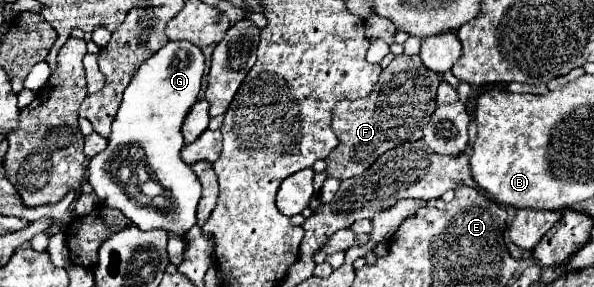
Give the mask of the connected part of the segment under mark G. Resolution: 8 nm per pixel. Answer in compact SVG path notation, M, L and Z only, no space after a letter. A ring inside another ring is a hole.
M170 41L158 49L140 65L126 87L122 105L112 123L108 147L88 163L86 181L98 195L100 203L120 209L140 229L164 229L168 235L182 237L196 225L196 207L202 185L192 167L182 161L180 149L184 145L182 125L198 99L202 75L204 55L190 41ZM144 173L166 191L168 209L158 207L158 201L152 201L140 191L138 175Z

